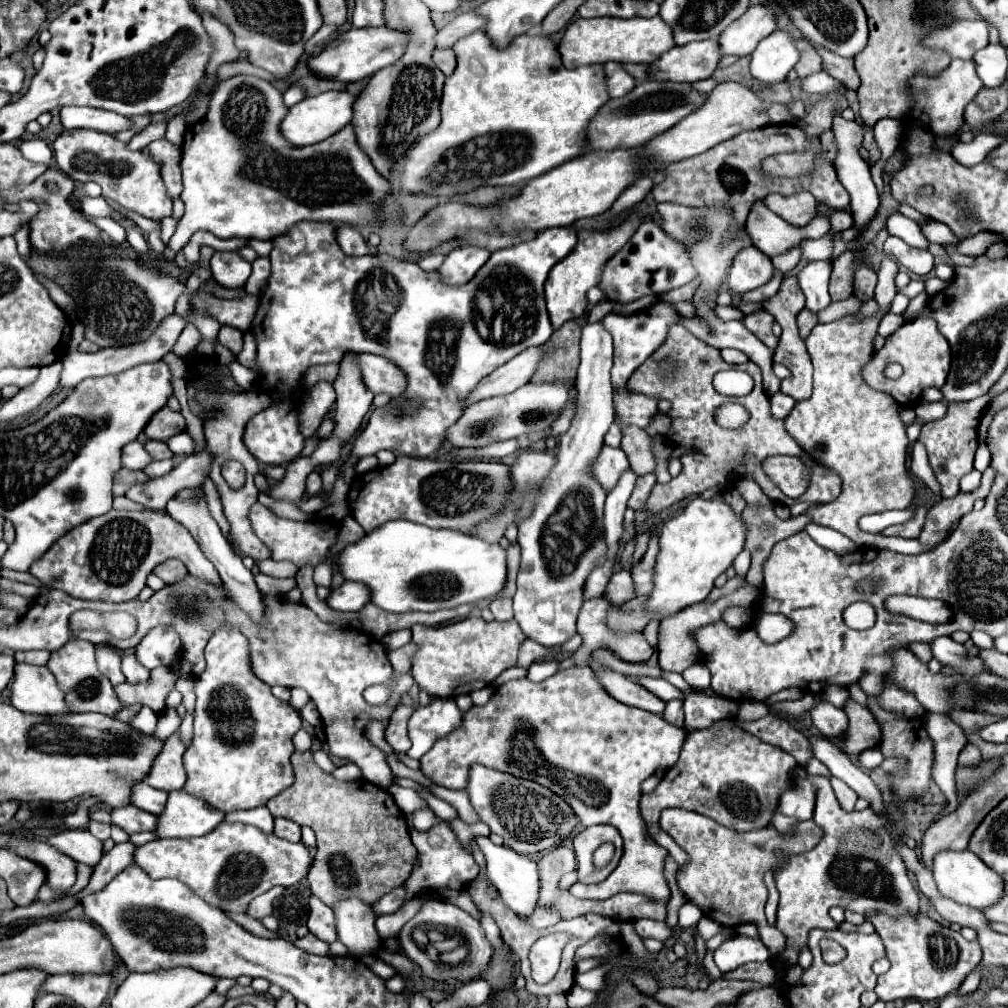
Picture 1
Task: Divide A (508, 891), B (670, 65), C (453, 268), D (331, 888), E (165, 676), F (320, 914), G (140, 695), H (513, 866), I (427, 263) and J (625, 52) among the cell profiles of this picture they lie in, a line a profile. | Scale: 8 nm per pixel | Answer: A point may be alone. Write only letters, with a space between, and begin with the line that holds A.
A H
B
C
D
E G
F
I
J

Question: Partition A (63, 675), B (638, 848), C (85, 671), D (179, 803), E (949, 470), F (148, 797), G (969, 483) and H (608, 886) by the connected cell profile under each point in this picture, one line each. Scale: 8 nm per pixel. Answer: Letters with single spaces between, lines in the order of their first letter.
A C
B H
D
E
F
G

